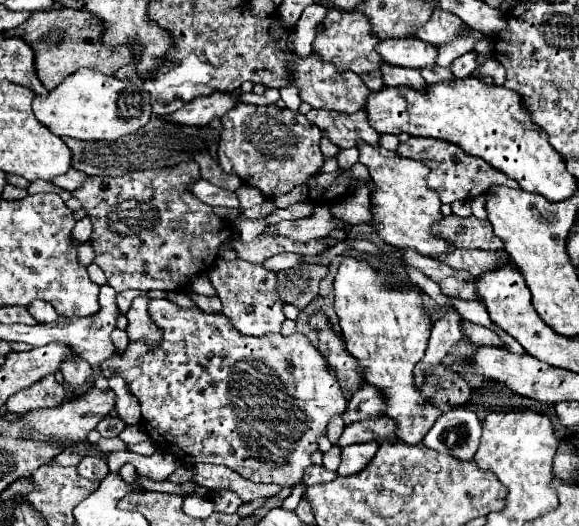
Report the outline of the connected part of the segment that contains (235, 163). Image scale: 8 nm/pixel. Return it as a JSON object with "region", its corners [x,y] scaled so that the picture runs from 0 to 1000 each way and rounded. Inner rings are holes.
{"region":[[[413,200],[382,226],[385,249],[378,264],[378,314],[389,329],[409,333],[423,352],[444,356],[461,378],[499,367],[506,356],[530,352],[534,378],[547,386],[585,386],[599,371],[617,367],[627,348],[606,333],[606,321],[589,321],[585,333],[551,329],[561,298],[551,283],[554,249],[530,230],[527,219],[475,200]],[[551,329],[551,333],[547,333]]]}

